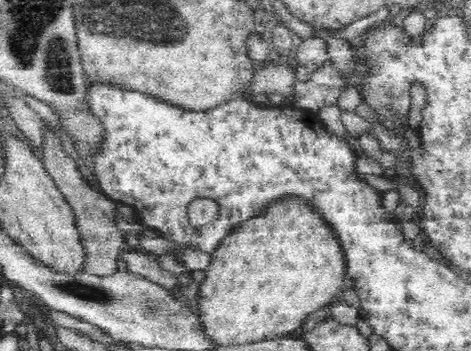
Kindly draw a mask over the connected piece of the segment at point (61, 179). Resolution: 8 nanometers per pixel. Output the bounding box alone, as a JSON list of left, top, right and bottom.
[38,121,124,276]

